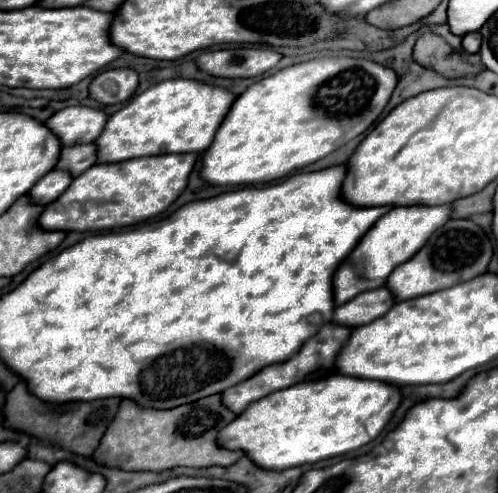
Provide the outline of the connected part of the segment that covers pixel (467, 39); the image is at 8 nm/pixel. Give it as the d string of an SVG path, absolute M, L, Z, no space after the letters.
M468 33L468 35L462 37L462 47L464 47L468 53L478 53L480 41L482 41L482 37L480 37L478 33Z

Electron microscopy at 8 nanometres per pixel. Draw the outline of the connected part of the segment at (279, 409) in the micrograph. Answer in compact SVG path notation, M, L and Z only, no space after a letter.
M328 375L316 381L304 381L254 401L218 433L218 445L230 451L242 451L262 469L290 469L312 465L322 459L344 455L376 439L388 419L400 405L396 387Z

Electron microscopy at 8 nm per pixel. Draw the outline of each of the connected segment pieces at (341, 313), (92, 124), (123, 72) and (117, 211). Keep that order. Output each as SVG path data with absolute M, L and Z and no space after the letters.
M380 287L376 291L364 291L364 295L356 295L356 299L336 307L332 323L340 323L344 327L360 327L388 313L392 305L394 297L386 287Z
M66 107L46 119L46 127L60 139L62 145L72 147L80 143L94 143L96 135L100 135L100 127L104 127L106 121L108 115L100 109Z
M108 69L90 83L90 99L100 105L116 105L128 101L138 87L138 73L132 69Z
M196 153L144 157L116 165L94 165L84 171L84 175L78 175L54 203L44 207L40 215L40 229L84 233L132 227L162 213L182 193L194 163Z

